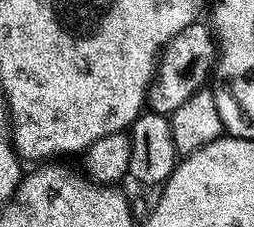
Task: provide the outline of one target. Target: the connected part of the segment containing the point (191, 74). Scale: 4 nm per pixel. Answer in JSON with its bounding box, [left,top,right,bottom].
[145,22,216,116]

